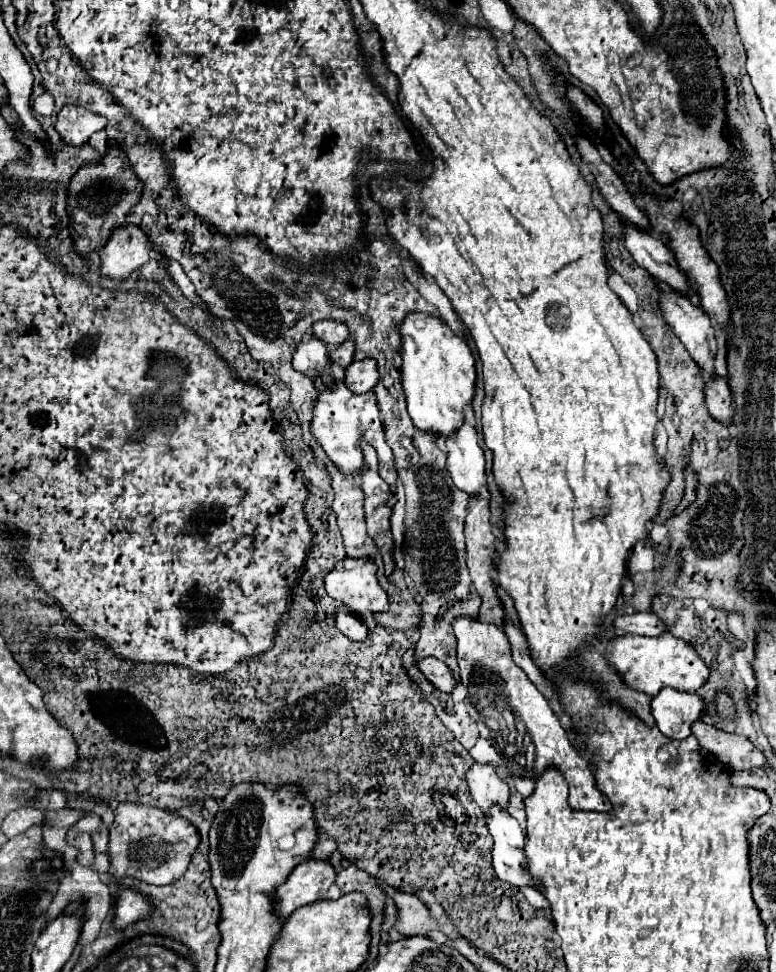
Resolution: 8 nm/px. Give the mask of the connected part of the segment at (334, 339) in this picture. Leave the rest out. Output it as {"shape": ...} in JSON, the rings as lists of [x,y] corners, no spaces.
{"shape":[[[319,320],[313,324],[313,334],[325,344],[343,344],[349,338],[349,326],[341,320]]]}

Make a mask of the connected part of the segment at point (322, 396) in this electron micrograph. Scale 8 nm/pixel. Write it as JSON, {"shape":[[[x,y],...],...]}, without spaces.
{"shape":[[[315,378],[317,400],[313,408],[311,432],[317,442],[325,448],[327,456],[335,462],[335,466],[343,474],[359,474],[363,466],[361,442],[369,442],[379,456],[379,462],[385,466],[393,466],[393,452],[389,450],[383,434],[383,422],[379,418],[377,400],[373,394],[353,394],[343,380],[335,380],[333,386],[325,386],[321,378]]]}

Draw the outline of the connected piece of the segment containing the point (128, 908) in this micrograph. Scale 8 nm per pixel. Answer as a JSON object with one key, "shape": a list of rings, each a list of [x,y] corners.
{"shape":[[[123,890],[115,914],[115,928],[125,928],[131,922],[137,922],[137,918],[145,918],[145,914],[149,914],[149,906],[145,906],[145,898],[141,898],[141,894],[133,890]]]}

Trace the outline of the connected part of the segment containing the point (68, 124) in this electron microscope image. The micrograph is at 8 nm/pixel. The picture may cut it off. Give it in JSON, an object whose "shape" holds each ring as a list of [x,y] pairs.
{"shape":[[[63,106],[57,114],[55,130],[67,144],[81,146],[89,140],[91,134],[103,130],[107,126],[107,118],[95,112],[89,112],[81,106]]]}

